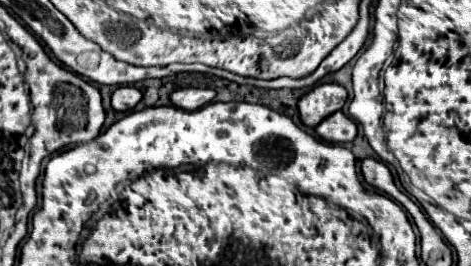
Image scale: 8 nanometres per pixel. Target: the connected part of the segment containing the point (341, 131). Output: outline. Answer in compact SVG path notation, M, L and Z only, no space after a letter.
M341 111L329 115L327 119L323 119L317 127L315 127L317 135L323 141L333 141L333 143L349 143L355 139L357 135L357 125L343 115Z

